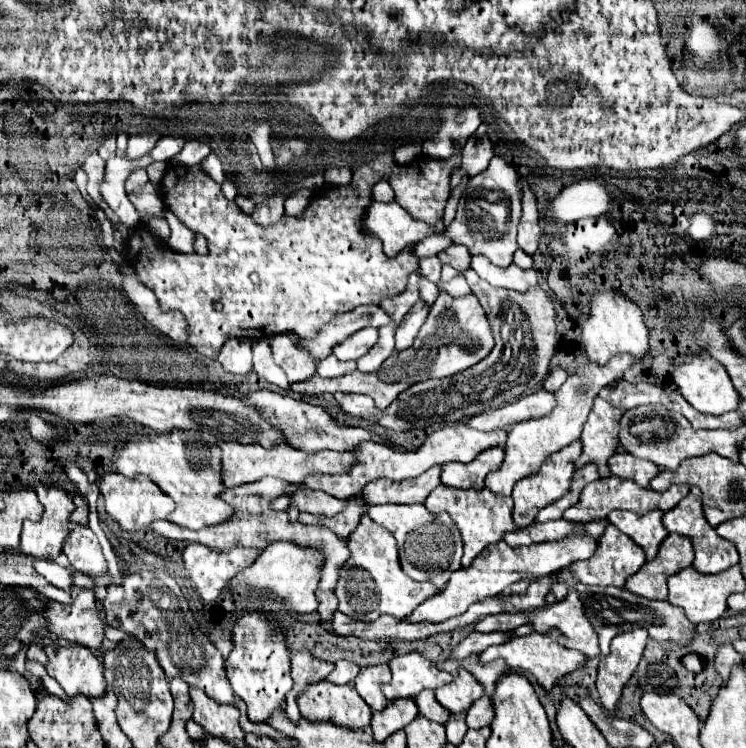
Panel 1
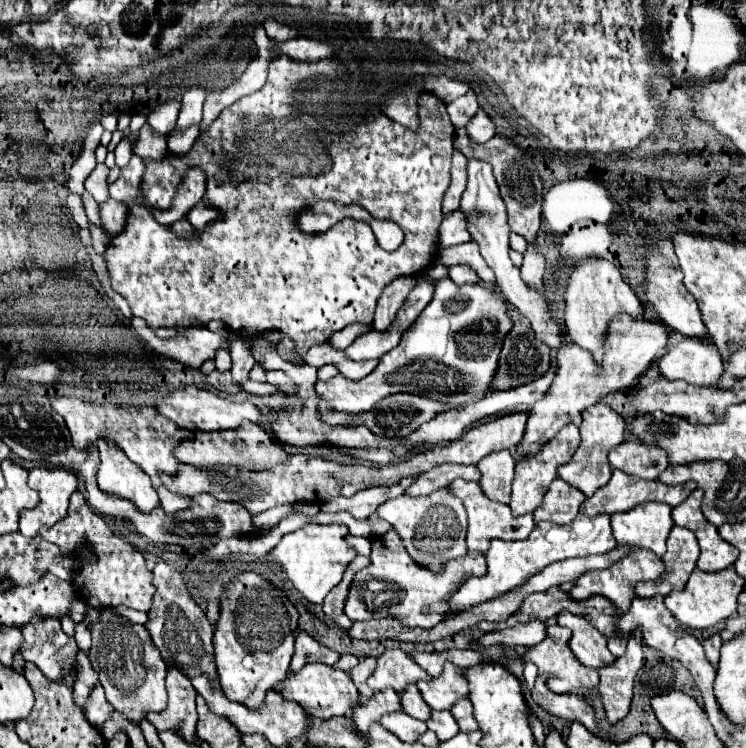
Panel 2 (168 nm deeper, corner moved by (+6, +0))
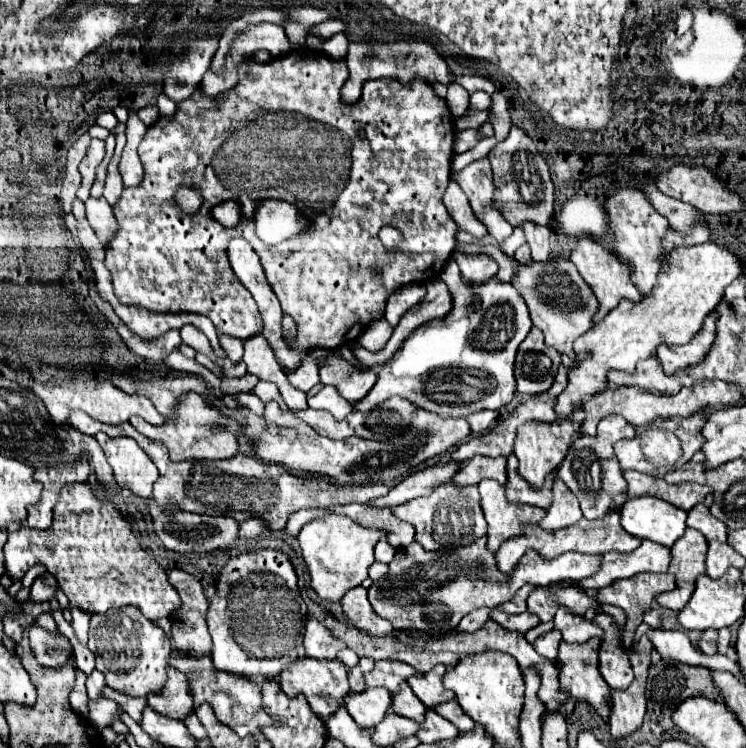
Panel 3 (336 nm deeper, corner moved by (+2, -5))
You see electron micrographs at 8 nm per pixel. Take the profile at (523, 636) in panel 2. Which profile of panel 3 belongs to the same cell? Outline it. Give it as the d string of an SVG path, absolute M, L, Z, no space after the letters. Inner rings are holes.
M559 608L557 616L553 618L555 630L561 632L563 642L585 642L587 638L601 638L599 626L595 626L591 620L585 620L581 616L573 616L567 608Z

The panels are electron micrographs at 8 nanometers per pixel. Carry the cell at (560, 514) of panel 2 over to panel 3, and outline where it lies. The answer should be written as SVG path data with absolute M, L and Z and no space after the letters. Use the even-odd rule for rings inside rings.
M555 478L553 504L547 510L547 516L539 522L539 526L543 530L561 530L579 522L581 518L583 514L579 508L579 500L575 498L575 494L571 494L571 490L567 490L567 486L563 486L563 482L559 482L559 478Z

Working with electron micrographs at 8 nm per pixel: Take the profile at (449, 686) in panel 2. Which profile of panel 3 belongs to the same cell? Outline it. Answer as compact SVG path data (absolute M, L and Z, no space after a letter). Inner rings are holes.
M435 666L431 672L423 674L423 676L415 676L415 678L409 678L409 686L413 688L413 692L417 694L417 698L431 710L435 710L439 704L447 702L447 700L453 700L455 694L453 690L447 690L443 686L443 676L445 676L445 666Z

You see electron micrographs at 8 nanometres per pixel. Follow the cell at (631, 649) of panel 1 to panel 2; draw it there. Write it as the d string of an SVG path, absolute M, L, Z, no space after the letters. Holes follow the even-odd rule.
M635 629L627 641L627 651L613 665L599 669L599 695L607 713L607 721L615 725L631 709L633 697L633 679L643 661L643 637Z

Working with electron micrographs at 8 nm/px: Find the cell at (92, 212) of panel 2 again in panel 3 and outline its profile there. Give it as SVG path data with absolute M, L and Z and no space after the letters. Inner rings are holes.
M93 138L87 156L85 156L79 166L79 171L82 175L82 183L77 191L77 197L83 202L90 197L90 189L95 181L96 169L100 165L104 155L104 141Z

